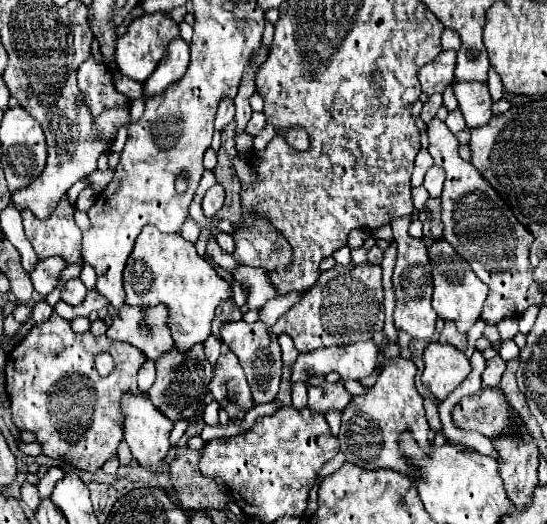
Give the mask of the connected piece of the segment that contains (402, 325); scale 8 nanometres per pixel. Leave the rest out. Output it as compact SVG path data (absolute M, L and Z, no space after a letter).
M397 218L391 222L393 226L393 240L397 242L397 262L395 262L395 272L393 272L393 286L395 286L395 296L397 296L397 306L395 306L395 326L397 330L407 332L415 340L425 340L431 338L435 332L435 320L437 312L431 308L431 294L433 294L433 278L431 278L431 268L429 268L429 254L423 238L411 238L407 234L407 228L411 224L411 218Z

